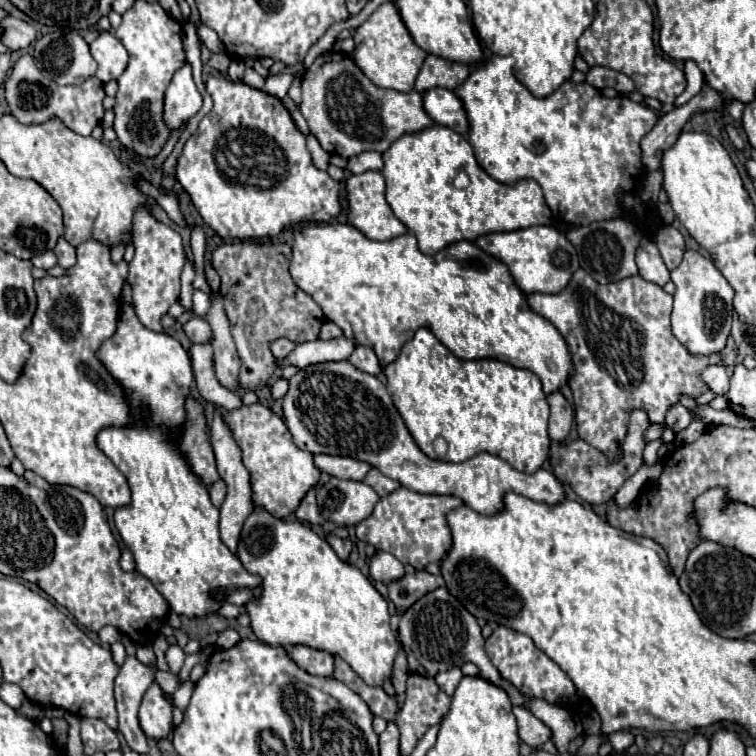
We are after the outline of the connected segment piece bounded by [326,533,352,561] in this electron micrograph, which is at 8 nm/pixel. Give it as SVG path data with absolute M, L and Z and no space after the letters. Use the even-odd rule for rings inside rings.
M328 533L328 535L326 535L326 541L330 543L330 547L334 549L334 553L336 553L342 561L348 559L348 555L350 555L350 551L352 551L352 541L350 541L350 539L340 539L340 537Z

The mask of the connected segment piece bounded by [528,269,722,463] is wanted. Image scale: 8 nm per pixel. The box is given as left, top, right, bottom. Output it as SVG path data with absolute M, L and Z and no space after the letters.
M578 269L564 291L554 295L532 293L528 301L530 307L538 315L546 317L566 339L576 367L576 373L568 385L574 393L578 435L594 449L604 453L610 463L622 457L622 441L628 435L630 413L634 409L644 409L652 425L664 425L666 413L670 411L670 407L680 403L682 395L690 395L692 399L696 399L708 391L708 385L702 379L702 371L708 365L722 365L722 353L692 355L674 337L674 333L670 331L672 295L668 295L660 285L644 281L640 275L622 279L616 285L600 285L584 269Z

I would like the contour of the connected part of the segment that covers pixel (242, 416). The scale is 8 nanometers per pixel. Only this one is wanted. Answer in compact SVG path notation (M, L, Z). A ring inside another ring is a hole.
M262 403L248 407L242 405L236 411L228 411L226 421L242 449L244 467L250 473L254 507L264 507L276 519L284 519L294 513L308 489L320 481L320 471L314 465L314 455L310 451L298 449L286 423Z

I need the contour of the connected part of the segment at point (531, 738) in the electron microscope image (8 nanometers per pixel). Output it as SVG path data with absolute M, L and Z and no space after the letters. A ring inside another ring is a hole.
M512 707L514 711L514 717L518 721L518 735L524 743L532 745L532 747L538 747L538 745L544 745L552 731L548 725L544 725L540 719L536 719L526 707Z

